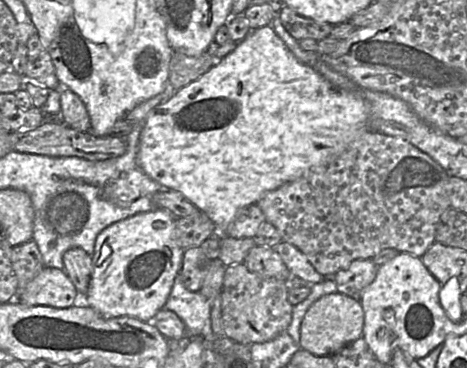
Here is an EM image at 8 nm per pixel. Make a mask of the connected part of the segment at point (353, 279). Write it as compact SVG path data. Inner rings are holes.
M357 259L335 274L337 291L360 302L364 290L374 281L378 267L371 259Z

